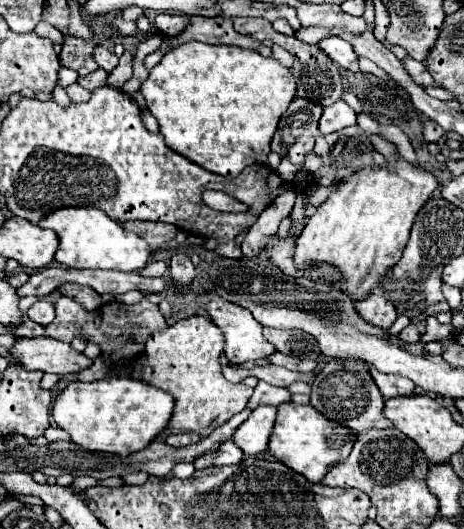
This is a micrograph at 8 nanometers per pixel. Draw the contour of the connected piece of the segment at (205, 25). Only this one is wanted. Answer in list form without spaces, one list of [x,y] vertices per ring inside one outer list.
[[[191,17],[191,23],[177,35],[177,37],[165,37],[159,31],[153,31],[153,35],[161,35],[163,43],[157,51],[149,53],[145,57],[145,67],[153,69],[161,57],[169,51],[175,49],[187,41],[201,41],[201,43],[209,43],[209,45],[235,45],[235,47],[243,47],[243,49],[257,49],[261,43],[247,37],[247,35],[239,35],[233,29],[232,20],[226,19],[219,22],[217,19],[205,19],[205,17]]]

